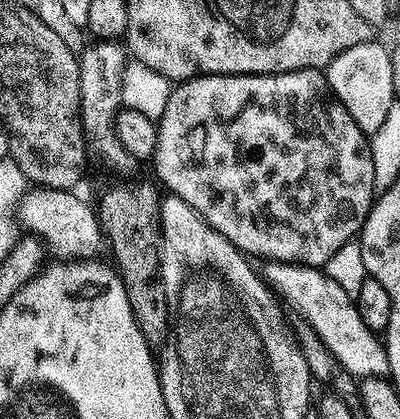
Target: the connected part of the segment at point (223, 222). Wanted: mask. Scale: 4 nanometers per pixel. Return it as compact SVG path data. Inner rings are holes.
M324 70L285 71L282 75L198 74L197 78L178 82L170 90L167 109L163 109L163 117L157 123L157 148L151 166L157 170L158 177L169 186L168 190L172 194L187 201L187 205L195 208L220 235L227 237L227 241L235 244L244 254L322 268L338 249L360 232L373 205L375 171L369 141L370 136L361 132L359 125L355 125L353 115L347 113L336 94L330 91L329 80L325 78Z

